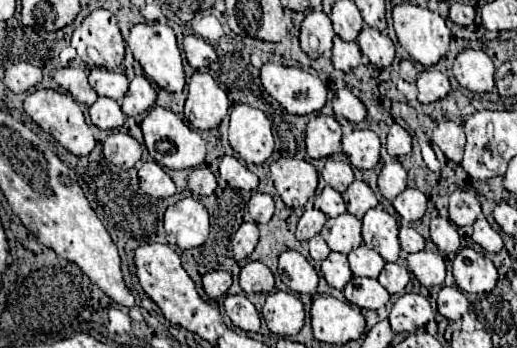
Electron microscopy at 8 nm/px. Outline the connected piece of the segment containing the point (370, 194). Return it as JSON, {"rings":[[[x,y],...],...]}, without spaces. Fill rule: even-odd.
{"rings":[[[355,180],[345,192],[343,192],[343,200],[347,204],[347,210],[357,216],[363,218],[363,214],[369,208],[377,206],[377,196],[375,192],[369,188],[369,184],[365,184],[363,180]]]}

